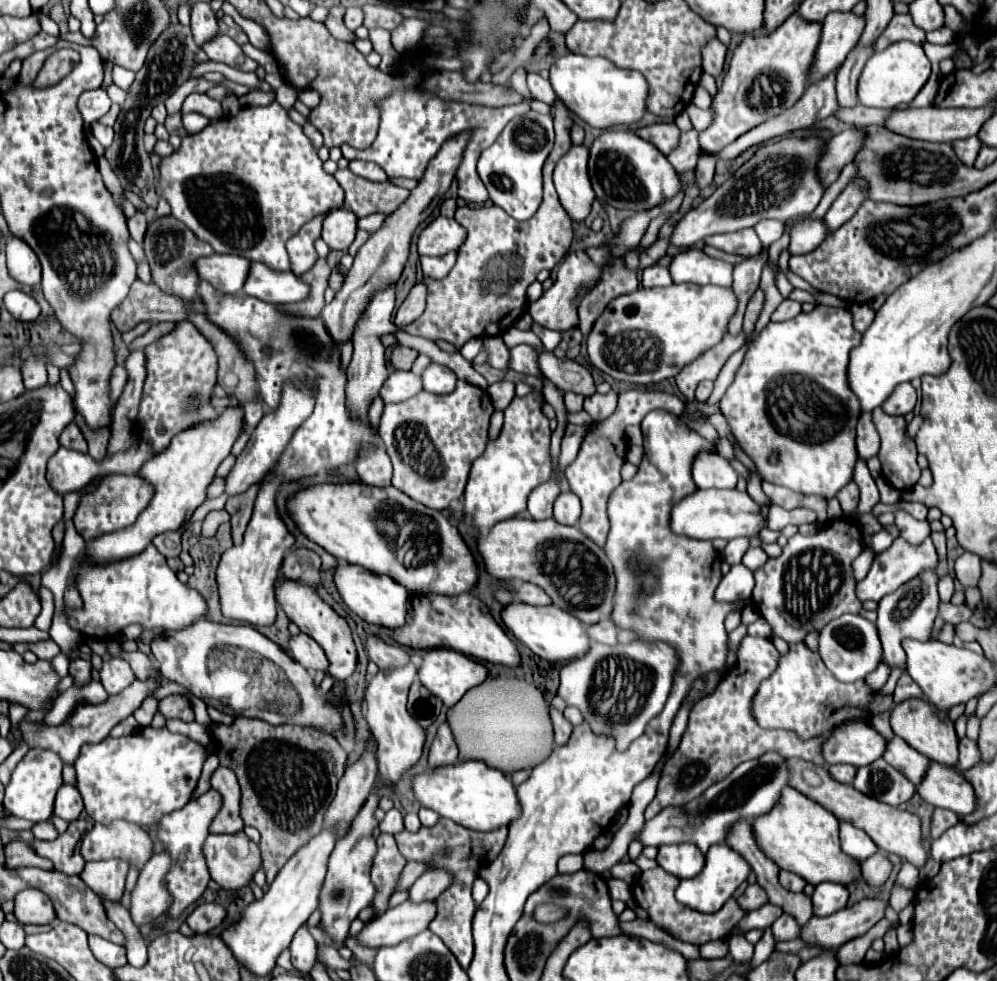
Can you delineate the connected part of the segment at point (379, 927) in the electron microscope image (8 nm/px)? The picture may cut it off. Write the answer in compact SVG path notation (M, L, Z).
M406 900L404 904L390 908L382 916L376 916L370 922L366 922L356 938L358 944L366 948L394 946L426 930L430 918L434 918L434 902L412 904Z

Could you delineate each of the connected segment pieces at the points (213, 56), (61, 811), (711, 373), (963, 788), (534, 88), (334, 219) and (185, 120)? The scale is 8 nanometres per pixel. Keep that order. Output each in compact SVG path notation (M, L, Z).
M218 34L212 40L204 42L202 50L208 54L210 60L224 62L224 64L228 64L232 68L238 68L238 70L244 70L244 72L254 72L258 68L258 64L252 58L248 58L242 52L242 48L230 36Z
M62 784L56 794L54 814L68 820L68 822L74 822L82 810L84 810L84 804L82 804L80 792L70 784Z
M730 332L724 334L722 342L718 342L716 346L712 346L710 350L706 350L704 354L700 354L694 362L686 364L680 374L676 376L676 386L680 388L680 392L688 398L694 400L694 390L698 386L700 380L716 380L722 366L726 364L726 360L746 342L746 334L740 332L738 336L732 336Z
M930 764L930 774L926 782L918 786L918 794L936 808L952 810L960 816L974 814L978 810L978 796L970 782L958 774L958 770L946 770L946 766Z
M530 72L528 74L528 88L530 88L530 94L536 98L536 100L542 100L546 104L552 104L556 100L556 94L550 86L550 80L538 76L536 72Z
M338 208L324 218L322 240L332 250L348 250L354 236L356 236L356 216L350 210Z
M196 112L182 116L182 126L184 126L186 134L196 134L196 132L200 132L208 122L210 122L210 120L208 120L206 116L196 114Z

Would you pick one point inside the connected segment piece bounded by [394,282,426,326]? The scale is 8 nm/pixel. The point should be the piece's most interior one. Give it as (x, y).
(413, 306)

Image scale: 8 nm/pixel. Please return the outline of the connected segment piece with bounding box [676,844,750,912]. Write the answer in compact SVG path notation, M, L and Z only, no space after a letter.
M728 844L710 846L704 870L694 878L680 880L680 886L676 888L676 900L698 912L718 912L726 904L726 900L734 894L734 890L748 878L748 874L750 874L748 862L738 852L734 852Z

